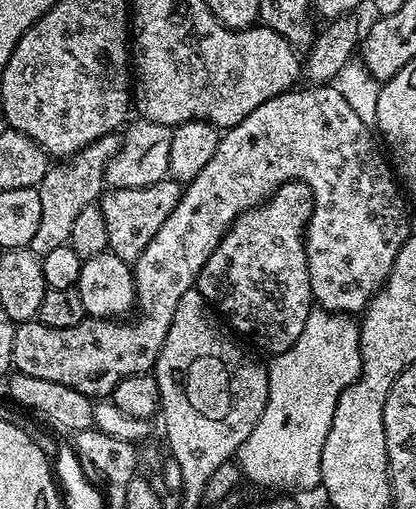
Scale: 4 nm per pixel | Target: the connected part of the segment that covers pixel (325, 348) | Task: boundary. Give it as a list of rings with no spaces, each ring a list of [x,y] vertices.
[[[314,310],[309,313],[307,318],[307,326],[303,326],[303,334],[299,334],[299,338],[286,352],[278,352],[272,357],[273,365],[268,365],[269,373],[269,393],[267,394],[267,406],[263,410],[263,414],[259,418],[259,422],[255,422],[255,430],[251,430],[251,434],[247,434],[247,442],[243,442],[243,446],[239,446],[235,463],[240,469],[240,475],[250,480],[253,484],[262,484],[265,488],[294,488],[297,492],[305,492],[308,488],[317,488],[321,483],[321,455],[323,454],[323,442],[327,442],[327,430],[331,430],[331,418],[335,418],[335,406],[339,402],[339,394],[343,394],[343,390],[347,390],[347,386],[351,386],[357,381],[361,374],[361,333],[359,324],[352,315],[342,314],[340,312],[326,312],[324,310]]]

